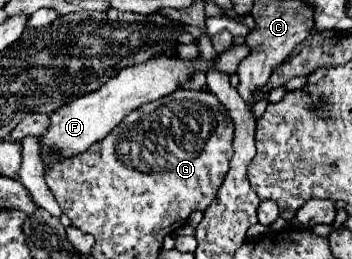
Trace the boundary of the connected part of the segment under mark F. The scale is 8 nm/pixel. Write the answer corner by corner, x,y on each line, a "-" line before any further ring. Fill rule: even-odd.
246,43
242,45
230,45
224,53
220,53
214,59
204,59
198,57
196,61
184,61
176,55
168,57
168,55
156,55
146,63
140,65
132,65
132,67
124,67
116,77
108,79
106,85
102,85
100,89
96,89
96,93
86,93
84,97
78,97
66,105
62,105
58,111
54,111
50,115
50,129
44,137
40,137
40,145
42,145
42,159
48,159
48,151
56,149
60,151
62,157
70,157
76,153
86,151
92,143
104,139
130,111
134,111
136,107
150,103
150,101
158,101
170,93
174,93
176,89
180,89
182,83
192,81
192,77
200,71
208,71
208,69
220,69
228,75
234,75
238,69
238,63
248,57
252,49
248,49

